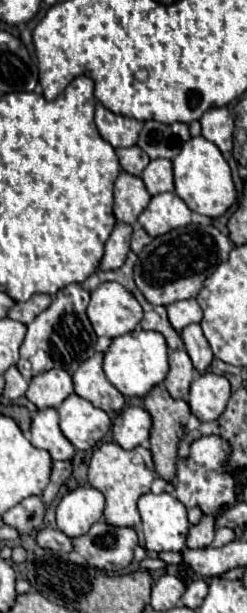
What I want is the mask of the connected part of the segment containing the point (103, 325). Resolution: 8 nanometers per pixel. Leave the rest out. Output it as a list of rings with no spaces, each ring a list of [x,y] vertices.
[[[104,282],[92,292],[88,318],[98,336],[114,338],[136,330],[142,322],[142,306],[122,284]]]

